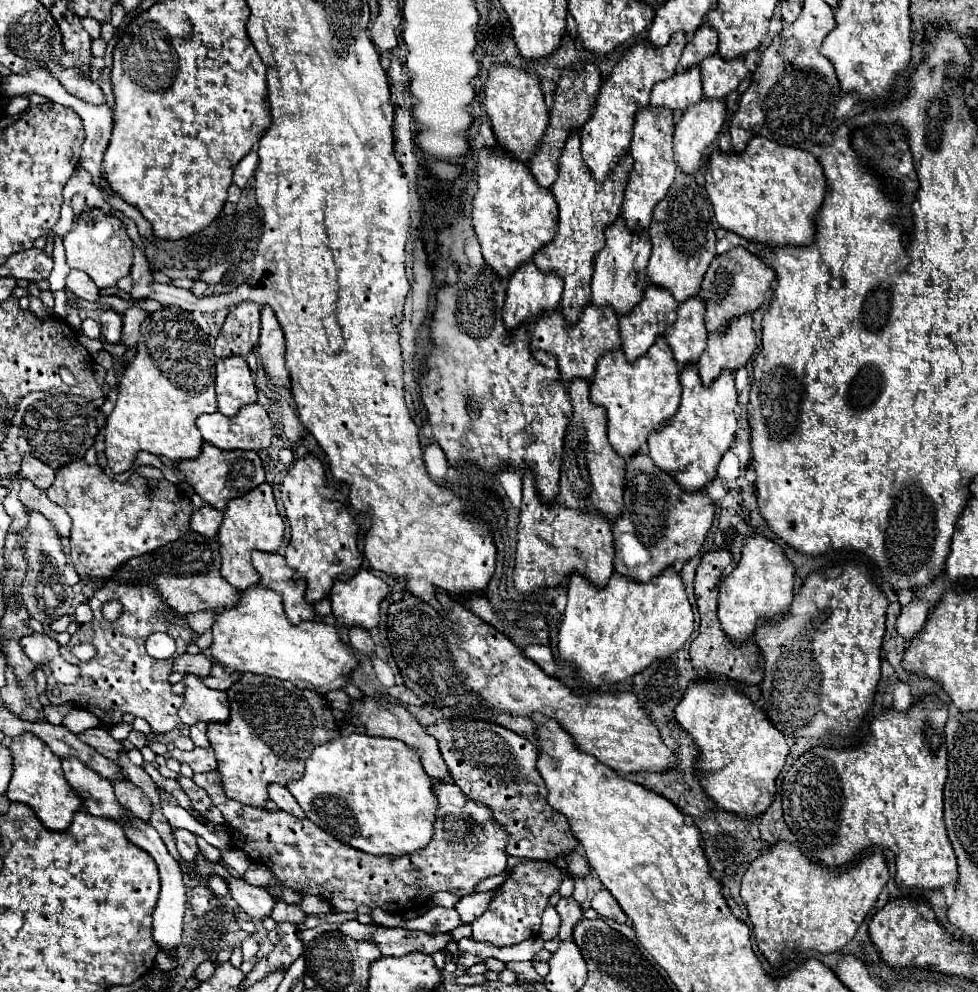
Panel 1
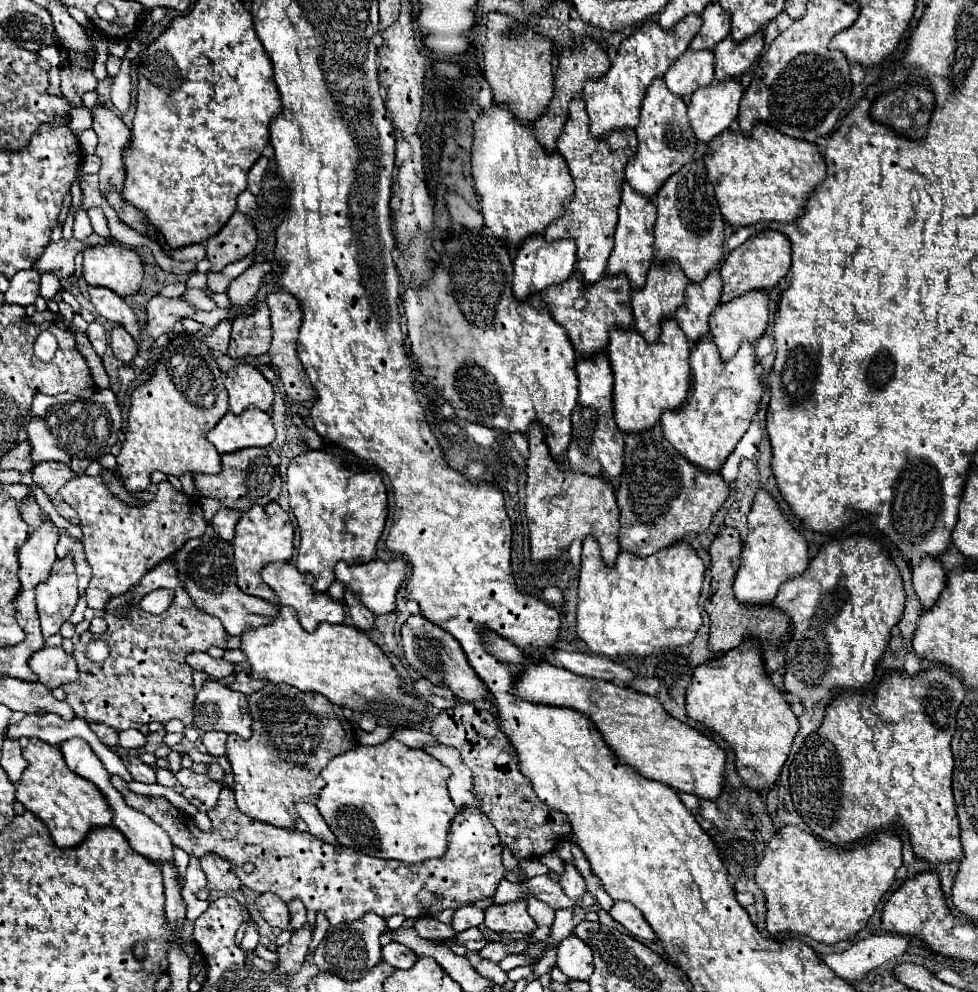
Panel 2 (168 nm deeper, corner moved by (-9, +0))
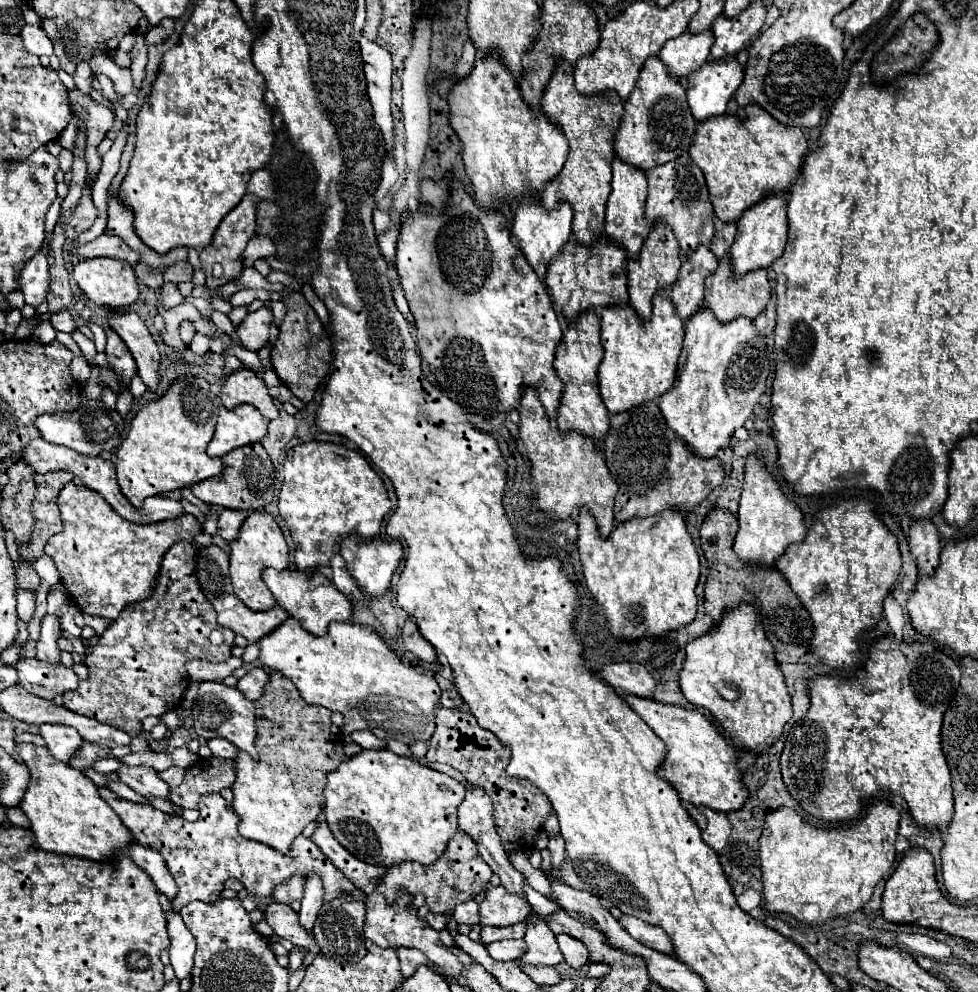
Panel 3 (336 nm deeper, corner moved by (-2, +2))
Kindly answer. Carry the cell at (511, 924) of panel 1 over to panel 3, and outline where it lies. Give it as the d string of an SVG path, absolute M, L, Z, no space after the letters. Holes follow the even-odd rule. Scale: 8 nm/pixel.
M502 886L489 887L480 904L482 926L514 926L532 914L532 906L522 894L510 894Z

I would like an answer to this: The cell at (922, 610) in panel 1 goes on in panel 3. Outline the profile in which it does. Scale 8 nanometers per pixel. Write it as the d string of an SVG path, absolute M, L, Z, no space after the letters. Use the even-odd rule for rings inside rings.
M926 518L912 520L908 544L910 544L912 556L916 558L918 572L932 574L938 566L938 558L942 550L942 538L938 528L932 524L932 520L926 520Z

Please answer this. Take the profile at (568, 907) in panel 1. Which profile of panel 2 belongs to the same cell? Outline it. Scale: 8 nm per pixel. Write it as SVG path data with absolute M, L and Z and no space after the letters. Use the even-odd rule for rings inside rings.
M567 864L565 874L561 874L561 888L565 890L567 896L571 896L571 900L579 900L579 896L583 896L583 892L587 892L585 888L585 880L581 878L581 874L577 872L577 868L573 864Z

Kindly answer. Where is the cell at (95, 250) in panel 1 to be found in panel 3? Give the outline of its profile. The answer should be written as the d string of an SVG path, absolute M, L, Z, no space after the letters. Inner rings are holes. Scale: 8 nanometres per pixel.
M114 258L80 260L72 276L80 290L102 308L126 308L138 300L138 278L132 266Z

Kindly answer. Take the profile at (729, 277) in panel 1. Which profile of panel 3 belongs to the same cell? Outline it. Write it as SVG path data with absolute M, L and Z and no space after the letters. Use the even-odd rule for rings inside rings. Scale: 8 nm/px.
M778 192L772 194L760 202L756 202L756 206L748 208L740 220L738 220L738 234L736 240L730 248L730 258L732 258L732 266L734 266L734 274L742 276L746 272L752 272L756 268L770 268L770 264L780 258L780 254L784 252L784 246L788 242L788 218L786 218L786 192Z

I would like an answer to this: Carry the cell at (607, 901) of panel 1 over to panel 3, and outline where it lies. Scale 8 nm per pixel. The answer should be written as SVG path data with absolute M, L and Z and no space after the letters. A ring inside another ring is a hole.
M622 916L620 918L620 924L626 928L626 932L636 938L638 942L650 946L652 950L658 950L662 954L668 954L668 956L674 956L674 946L672 946L672 940L670 936L660 928L660 926L652 926L652 924L646 924L638 918L632 918L632 916Z

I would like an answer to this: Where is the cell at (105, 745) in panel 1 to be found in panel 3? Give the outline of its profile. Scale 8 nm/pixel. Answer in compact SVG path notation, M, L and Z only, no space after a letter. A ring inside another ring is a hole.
M120 766L116 770L116 774L126 786L130 786L140 796L156 796L156 798L170 800L170 788L168 788L168 784L164 780L158 778L154 768Z

